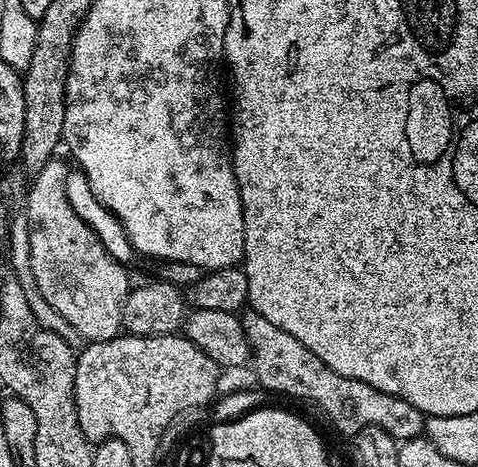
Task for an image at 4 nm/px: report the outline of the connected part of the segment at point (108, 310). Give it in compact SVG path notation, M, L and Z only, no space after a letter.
M50 158L48 164L44 164L44 168L40 168L40 172L33 175L27 192L24 211L28 216L32 260L30 271L34 277L34 287L40 296L44 296L44 300L48 300L48 304L52 304L52 308L56 308L56 312L60 312L60 316L64 316L64 320L68 320L68 324L72 324L79 339L87 343L112 340L119 337L122 330L122 309L124 300L130 295L132 281L130 282L129 276L126 275L127 267L108 254L96 232L72 210L65 183L72 170L69 165L65 166L60 158Z

